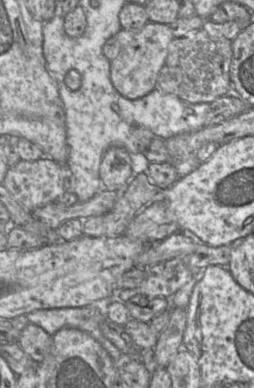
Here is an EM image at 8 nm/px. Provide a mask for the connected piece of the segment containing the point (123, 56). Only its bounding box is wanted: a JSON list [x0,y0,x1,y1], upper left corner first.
[110,22,174,99]

